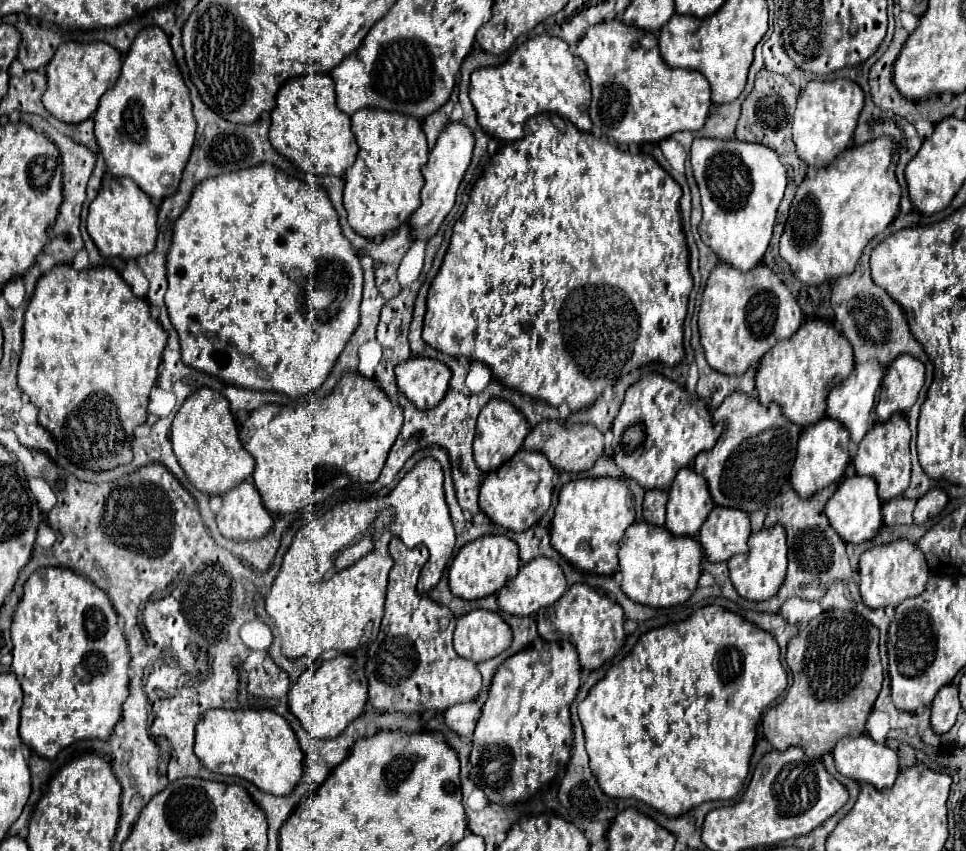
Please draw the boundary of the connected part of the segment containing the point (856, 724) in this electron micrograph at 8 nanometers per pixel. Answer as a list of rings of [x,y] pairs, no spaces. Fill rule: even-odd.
[[[822,612],[806,626],[802,626],[798,636],[790,640],[786,662],[792,670],[792,686],[788,688],[786,696],[776,706],[772,706],[762,718],[764,736],[776,750],[800,746],[804,748],[808,758],[820,758],[826,752],[832,752],[840,738],[856,738],[864,734],[864,724],[872,712],[872,706],[882,686],[882,664],[878,654],[876,626],[872,626],[864,616],[854,612]]]

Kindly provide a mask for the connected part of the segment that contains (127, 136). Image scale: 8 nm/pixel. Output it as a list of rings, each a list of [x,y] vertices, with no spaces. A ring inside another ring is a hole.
[[[156,26],[144,28],[136,40],[132,42],[126,60],[122,64],[122,72],[118,82],[102,96],[100,106],[94,114],[96,122],[96,140],[104,154],[106,168],[112,176],[126,176],[132,178],[150,198],[164,198],[178,188],[182,170],[188,162],[188,156],[194,146],[196,134],[196,120],[192,116],[192,102],[190,92],[180,76],[180,70],[174,62],[172,48],[164,32]]]

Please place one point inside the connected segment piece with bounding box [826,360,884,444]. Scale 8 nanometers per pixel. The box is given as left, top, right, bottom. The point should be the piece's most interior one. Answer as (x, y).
(851, 403)

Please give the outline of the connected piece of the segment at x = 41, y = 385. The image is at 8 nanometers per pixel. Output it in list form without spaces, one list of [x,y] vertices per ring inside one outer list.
[[[58,264],[40,276],[24,314],[18,386],[38,408],[38,422],[52,432],[64,458],[88,470],[112,470],[130,462],[134,428],[146,422],[148,396],[156,384],[166,342],[168,334],[150,316],[148,302],[134,296],[114,268],[78,272],[72,264]]]

